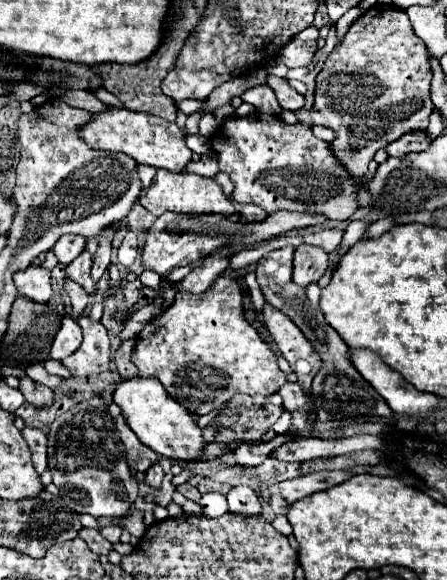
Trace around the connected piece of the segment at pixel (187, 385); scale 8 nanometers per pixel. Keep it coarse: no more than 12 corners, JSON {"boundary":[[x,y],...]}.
{"boundary":[[220,277],[180,293],[136,337],[156,377],[196,419],[234,395],[286,383]]}

